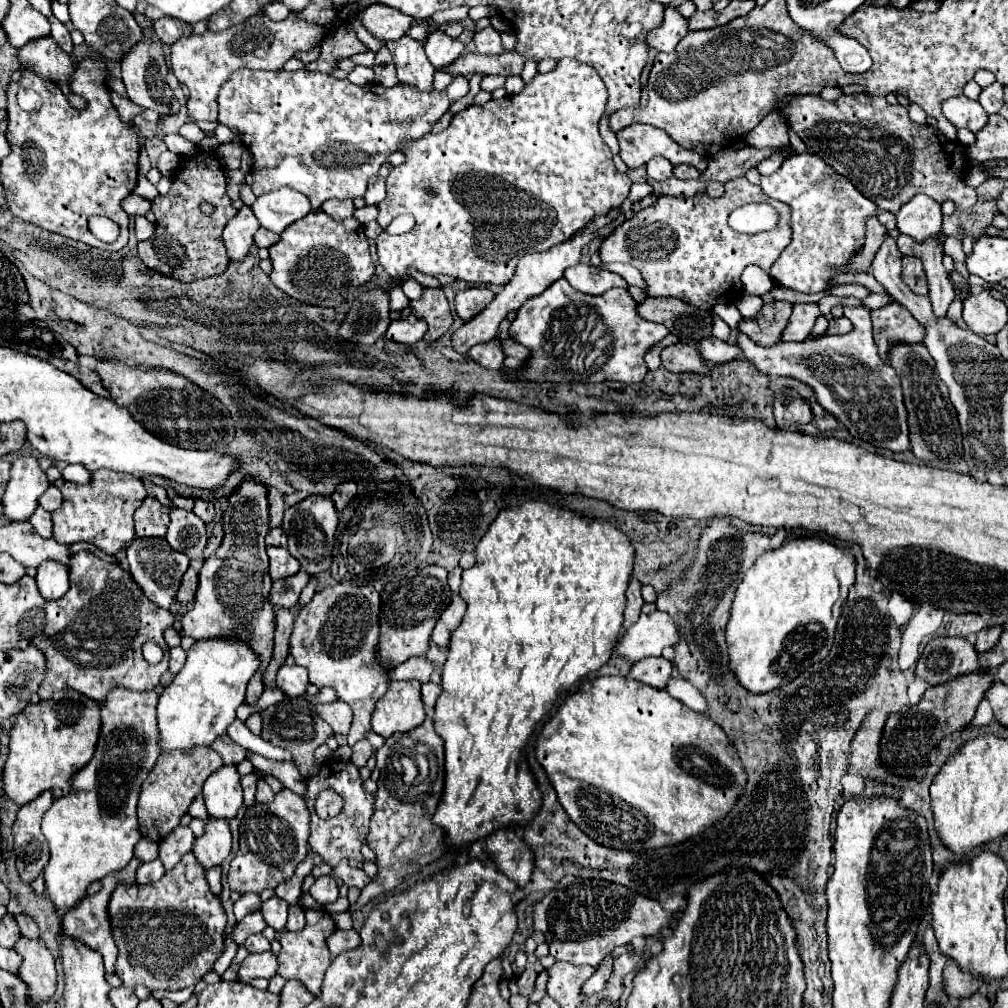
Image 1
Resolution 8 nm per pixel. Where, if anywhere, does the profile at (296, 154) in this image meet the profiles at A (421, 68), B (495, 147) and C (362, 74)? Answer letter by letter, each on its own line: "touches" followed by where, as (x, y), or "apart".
A: touches (416, 88)
B: touches (416, 139)
C: touches (358, 84)

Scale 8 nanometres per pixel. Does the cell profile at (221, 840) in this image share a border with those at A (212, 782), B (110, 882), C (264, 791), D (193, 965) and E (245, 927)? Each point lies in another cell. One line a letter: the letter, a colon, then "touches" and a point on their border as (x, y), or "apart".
A: touches (218, 819)
B: apart
C: apart
D: touches (197, 861)
E: apart

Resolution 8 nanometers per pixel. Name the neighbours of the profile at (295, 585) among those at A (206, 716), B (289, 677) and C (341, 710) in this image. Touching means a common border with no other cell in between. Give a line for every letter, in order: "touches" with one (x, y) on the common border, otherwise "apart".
A: apart
B: apart
C: apart

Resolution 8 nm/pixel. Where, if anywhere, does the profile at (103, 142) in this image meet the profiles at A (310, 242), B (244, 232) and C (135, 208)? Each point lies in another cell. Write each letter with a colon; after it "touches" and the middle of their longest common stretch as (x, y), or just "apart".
A: apart
B: apart
C: touches (122, 206)

